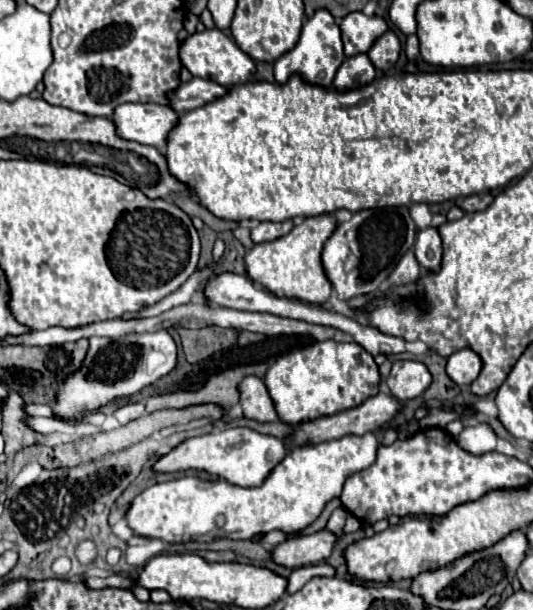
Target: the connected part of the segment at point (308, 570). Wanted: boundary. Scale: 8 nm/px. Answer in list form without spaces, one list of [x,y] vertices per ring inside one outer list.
[[[307,565],[307,567],[299,567],[293,569],[291,575],[287,577],[287,593],[295,593],[299,591],[307,581],[311,581],[313,577],[333,577],[335,569],[331,565]]]

